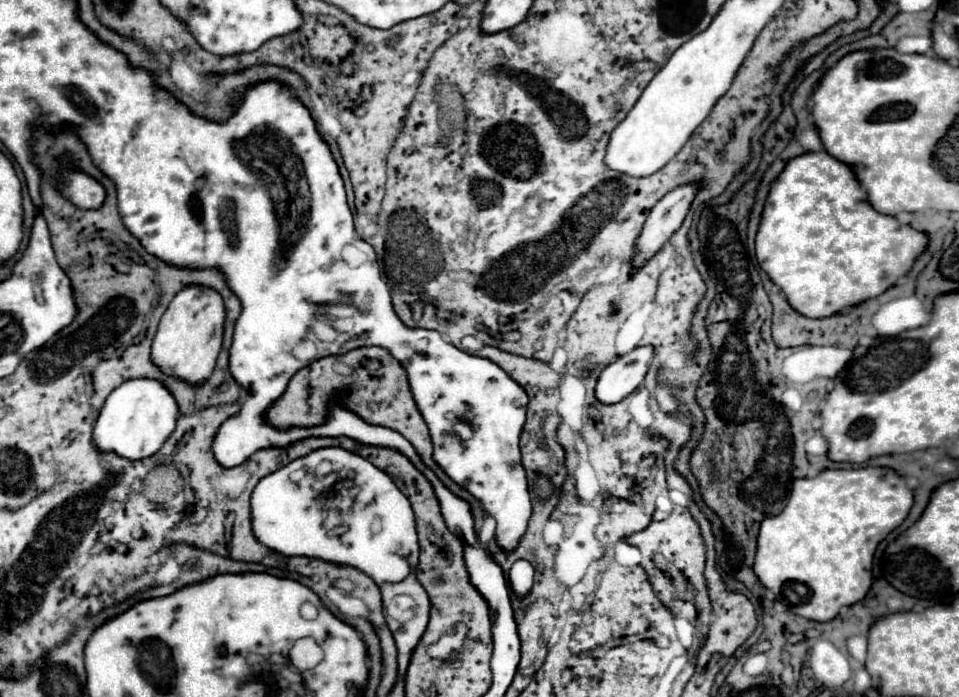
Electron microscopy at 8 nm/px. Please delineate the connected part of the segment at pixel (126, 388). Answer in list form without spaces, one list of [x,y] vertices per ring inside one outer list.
[[[129,380],[121,384],[121,388],[115,388],[105,400],[93,430],[93,446],[101,452],[115,452],[133,462],[149,458],[157,454],[171,436],[177,416],[177,402],[169,396],[169,390],[163,384],[157,384],[157,380]]]

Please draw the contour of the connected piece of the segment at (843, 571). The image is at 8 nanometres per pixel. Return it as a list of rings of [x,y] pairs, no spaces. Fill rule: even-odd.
[[[891,468],[823,470],[815,478],[793,480],[789,502],[781,514],[769,516],[759,526],[753,572],[797,616],[815,622],[829,622],[841,606],[851,606],[865,598],[871,588],[871,564],[877,544],[895,530],[913,506],[913,490]]]

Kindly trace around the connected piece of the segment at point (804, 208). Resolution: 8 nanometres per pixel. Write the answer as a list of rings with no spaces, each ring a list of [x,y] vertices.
[[[823,150],[791,158],[771,182],[755,238],[759,266],[767,272],[773,284],[781,288],[789,306],[807,318],[833,316],[833,312],[841,312],[843,308],[883,294],[899,276],[909,272],[925,246],[927,236],[923,232],[873,210],[851,168]]]

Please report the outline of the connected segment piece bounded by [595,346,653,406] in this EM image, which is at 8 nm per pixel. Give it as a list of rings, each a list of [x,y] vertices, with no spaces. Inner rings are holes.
[[[643,346],[631,350],[623,358],[609,364],[597,378],[595,398],[607,406],[627,398],[643,382],[651,358],[653,358],[653,348]]]

